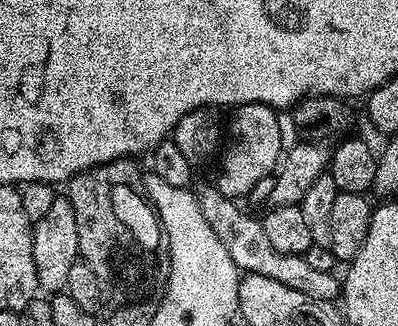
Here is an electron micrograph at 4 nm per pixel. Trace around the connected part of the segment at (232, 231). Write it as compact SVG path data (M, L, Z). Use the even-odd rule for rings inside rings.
M213 183L206 184L196 192L200 202L200 210L204 218L208 218L208 226L216 230L216 238L224 242L224 250L236 262L236 266L243 273L264 274L264 278L276 278L276 282L284 282L292 290L300 290L300 294L308 294L312 298L337 301L340 296L340 280L334 272L312 270L308 266L305 256L293 256L292 254L280 254L272 250L272 242L268 242L268 234L264 234L264 226L256 215L249 216L238 200L229 200L222 196L220 190Z

